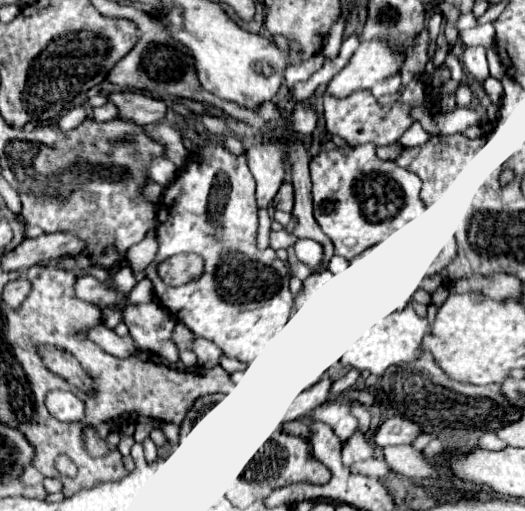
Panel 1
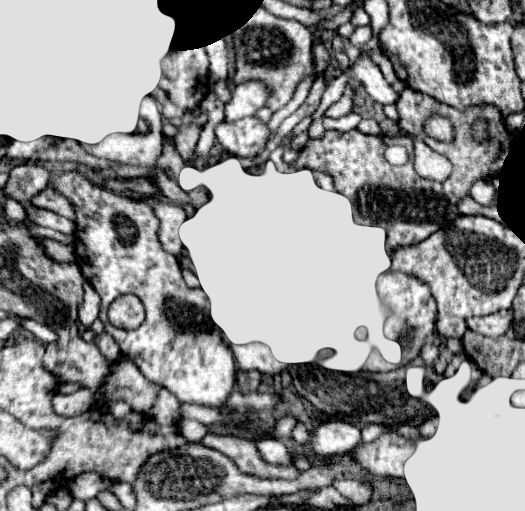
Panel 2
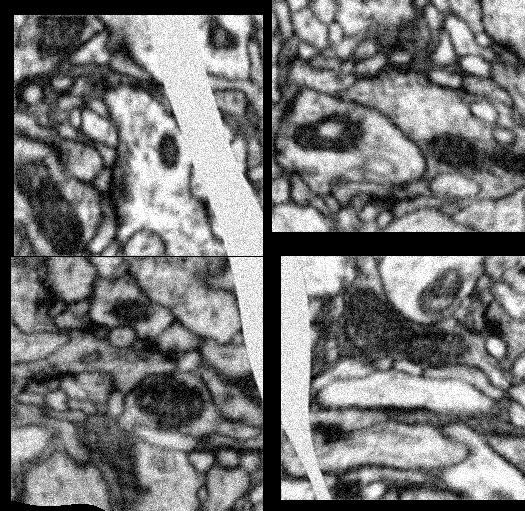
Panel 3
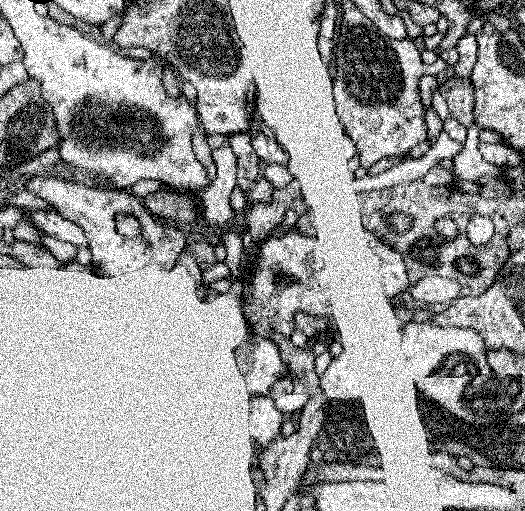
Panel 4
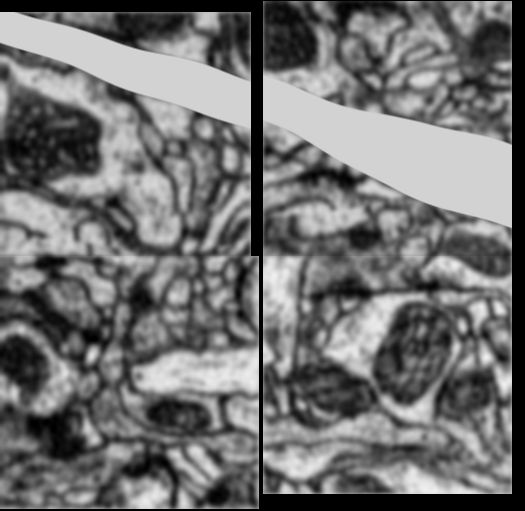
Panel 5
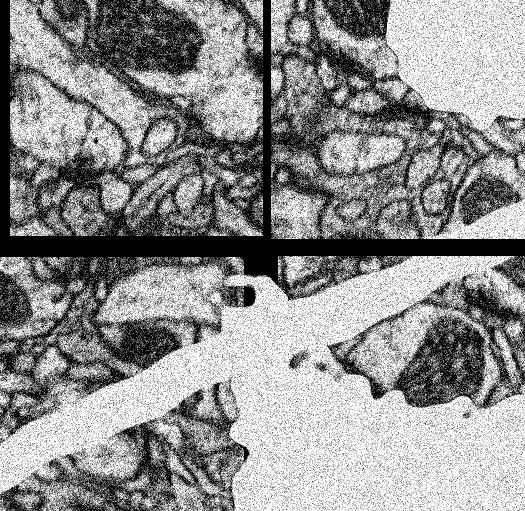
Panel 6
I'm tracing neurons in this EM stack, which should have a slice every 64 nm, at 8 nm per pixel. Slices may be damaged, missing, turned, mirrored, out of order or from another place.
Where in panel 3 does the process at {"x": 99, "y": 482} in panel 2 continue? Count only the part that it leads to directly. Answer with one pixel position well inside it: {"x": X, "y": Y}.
{"x": 89, "y": 386}

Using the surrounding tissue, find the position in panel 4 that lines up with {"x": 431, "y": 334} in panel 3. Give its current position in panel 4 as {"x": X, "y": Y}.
{"x": 492, "y": 428}

